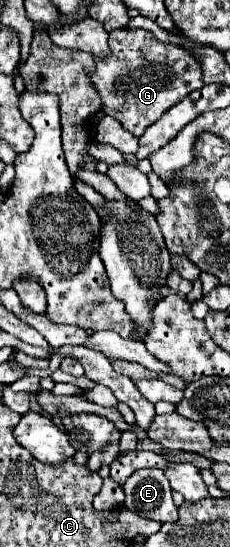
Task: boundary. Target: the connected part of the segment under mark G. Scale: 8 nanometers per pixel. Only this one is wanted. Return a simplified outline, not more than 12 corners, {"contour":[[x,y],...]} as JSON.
{"contour":[[110,33],[90,79],[134,137],[204,87],[194,53]]}

